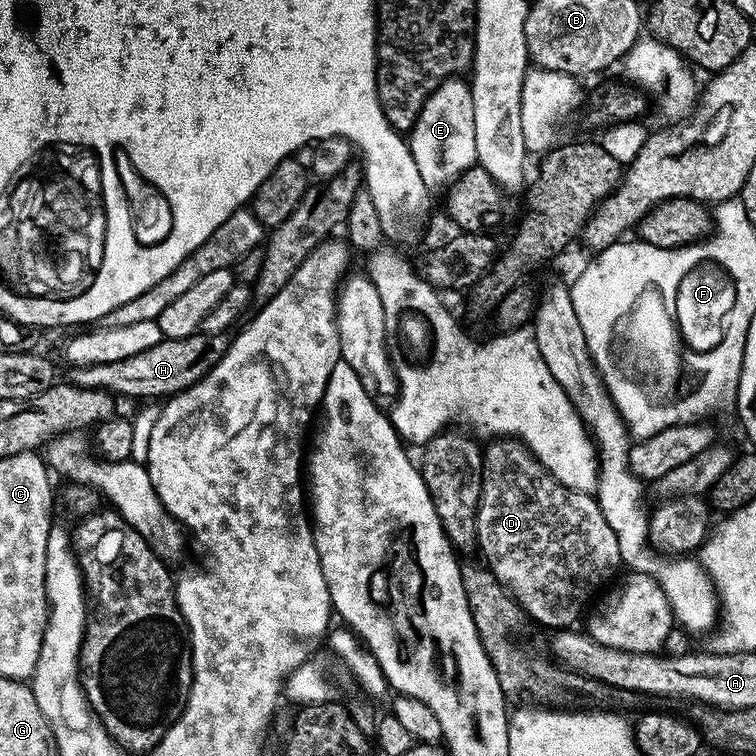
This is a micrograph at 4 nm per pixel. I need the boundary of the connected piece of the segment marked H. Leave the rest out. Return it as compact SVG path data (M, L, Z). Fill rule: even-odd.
M202 331L181 340L162 339L150 346L150 350L130 354L130 358L122 358L118 362L73 367L70 380L80 388L100 388L104 392L111 392L116 398L133 396L136 400L144 400L140 402L152 402L155 396L177 396L182 390L194 386L222 359L229 343L229 337L225 334L211 336Z

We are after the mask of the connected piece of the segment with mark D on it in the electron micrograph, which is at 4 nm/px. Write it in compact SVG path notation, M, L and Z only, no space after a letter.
M496 438L489 444L492 445L490 445L489 448L485 447L483 449L484 481L482 482L482 494L480 495L478 518L476 519L476 542L478 545L478 552L481 552L481 554L484 555L481 556L483 563L488 565L488 569L490 569L498 578L498 582L504 584L508 593L518 601L521 608L528 613L529 617L531 617L535 623L537 620L538 623L545 624L545 626L548 627L548 630L571 629L573 625L575 625L572 623L574 623L580 615L580 619L585 615L586 609L593 603L597 593L599 593L609 582L617 579L616 571L618 571L619 568L622 568L620 551L618 550L618 538L614 534L614 530L610 530L610 522L606 522L606 518L600 509L600 503L596 500L595 495L587 492L575 492L574 490L570 490L566 486L559 484L559 482L555 480L555 478L553 478L538 461L536 461L536 458L532 455L530 449L515 438Z

